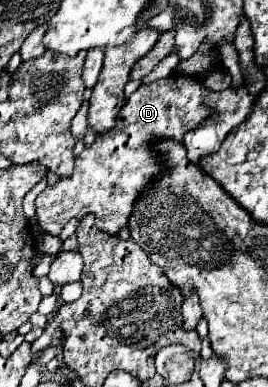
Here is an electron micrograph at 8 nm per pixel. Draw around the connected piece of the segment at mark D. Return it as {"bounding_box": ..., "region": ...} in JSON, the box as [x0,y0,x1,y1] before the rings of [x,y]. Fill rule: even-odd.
{"bounding_box":[36,74,208,236],"region":[[[172,74],[164,80],[142,84],[122,106],[116,126],[100,134],[90,148],[84,148],[76,158],[74,172],[68,178],[60,178],[52,188],[46,188],[36,198],[36,216],[44,232],[60,236],[64,224],[72,218],[82,220],[86,214],[94,214],[98,228],[108,234],[118,234],[130,218],[134,200],[152,180],[160,174],[160,156],[152,150],[154,138],[182,140],[188,130],[194,130],[208,118],[208,108],[202,106],[208,88],[184,74]],[[166,82],[180,82],[174,86],[164,86]]]}

